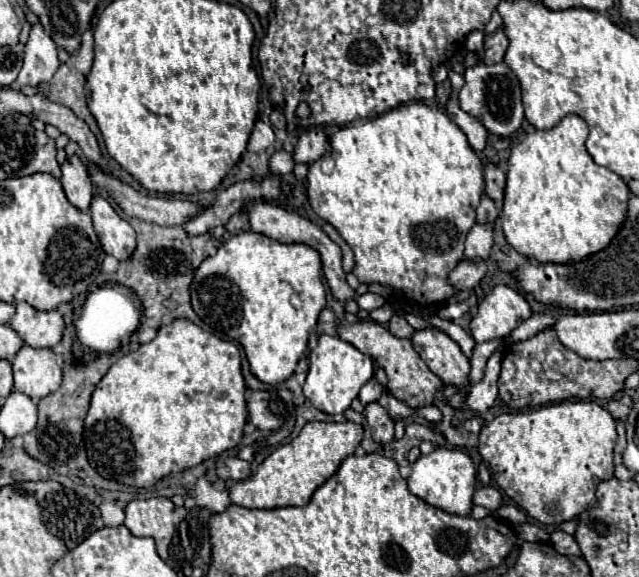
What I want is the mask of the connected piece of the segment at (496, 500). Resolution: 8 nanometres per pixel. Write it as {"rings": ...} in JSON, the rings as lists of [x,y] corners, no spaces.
{"rings":[[[482,486],[474,494],[474,504],[484,506],[490,512],[496,512],[502,506],[502,494],[492,486]]]}

